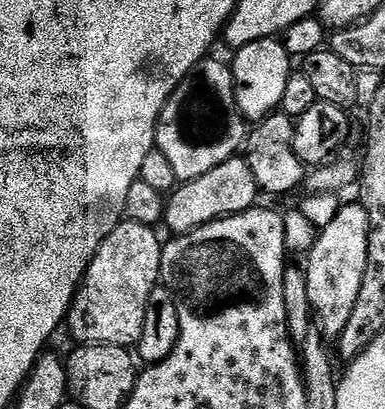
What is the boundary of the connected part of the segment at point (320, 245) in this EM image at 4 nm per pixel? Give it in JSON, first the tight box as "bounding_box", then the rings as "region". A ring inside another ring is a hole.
{"bounding_box":[304,202,369,338],"region":[[[359,202],[342,203],[337,209],[335,218],[320,229],[312,248],[307,253],[309,264],[304,265],[307,278],[307,294],[311,298],[311,306],[316,323],[326,337],[336,338],[343,334],[343,326],[351,319],[355,311],[355,302],[359,298],[359,286],[363,286],[363,274],[367,270],[367,250],[369,249],[369,219],[365,208]]]}

